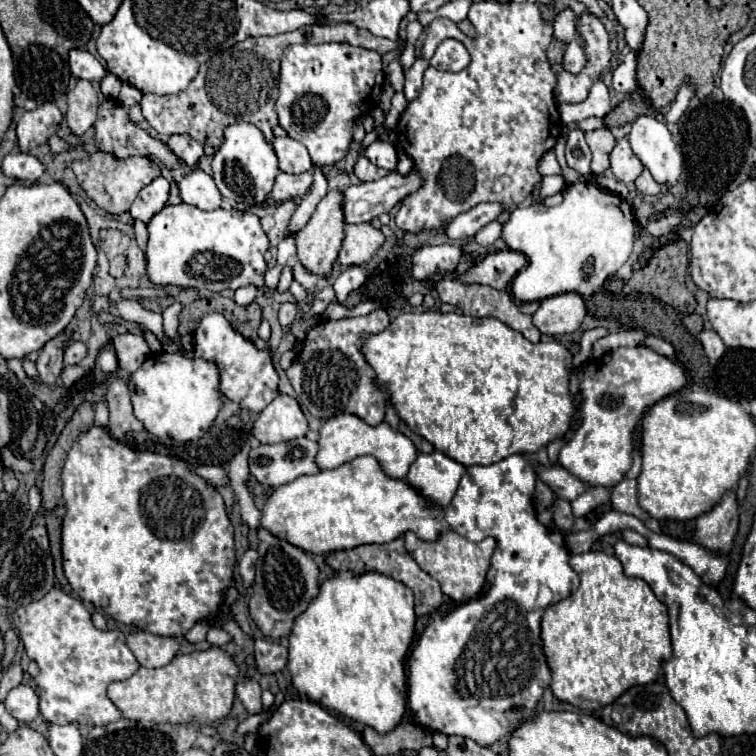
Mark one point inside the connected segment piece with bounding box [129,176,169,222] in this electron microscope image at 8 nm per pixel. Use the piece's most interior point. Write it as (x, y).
(154, 196)

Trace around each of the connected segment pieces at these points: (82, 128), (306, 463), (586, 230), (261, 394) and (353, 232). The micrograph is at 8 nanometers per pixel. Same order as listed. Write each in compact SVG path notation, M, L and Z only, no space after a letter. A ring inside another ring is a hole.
M79 80L73 90L67 92L67 126L77 134L83 136L97 120L97 90L91 86L89 80Z
M307 436L279 444L257 444L249 452L251 474L271 488L289 484L303 474L317 474L317 442Z
M591 182L567 184L561 194L563 202L559 206L549 208L545 204L531 204L527 208L517 208L503 226L507 246L527 256L527 266L511 284L513 296L521 302L543 300L563 292L591 296L601 288L601 278L615 274L629 259L634 246L635 216L623 198L601 192ZM589 260L595 260L595 266L591 272L585 272ZM595 269L603 270L603 276L593 276Z
M215 312L203 316L199 328L193 334L193 354L205 360L215 360L221 368L221 392L237 402L241 408L259 414L273 398L279 396L279 374L271 360L271 350L259 350L251 340L241 336L229 320Z
M369 222L363 224L347 224L345 226L345 240L339 250L339 262L349 266L359 266L373 258L373 254L383 246L385 236L379 228L371 226Z

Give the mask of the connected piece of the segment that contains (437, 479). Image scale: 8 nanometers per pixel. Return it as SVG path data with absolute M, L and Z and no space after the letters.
M421 452L409 468L407 482L423 492L435 506L447 506L459 486L463 472L465 466L443 452Z

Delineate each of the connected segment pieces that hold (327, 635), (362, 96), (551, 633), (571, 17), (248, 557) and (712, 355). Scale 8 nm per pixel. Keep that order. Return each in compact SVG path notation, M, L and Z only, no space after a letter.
M337 572L321 584L319 596L295 618L287 664L291 682L327 710L387 734L407 710L405 660L413 634L411 588L375 572L357 578L351 572Z
M329 42L329 44L293 44L285 50L281 60L281 82L277 98L279 124L287 134L309 150L313 160L313 186L303 202L297 206L289 230L297 232L307 224L317 202L327 194L327 178L321 174L319 166L337 164L349 150L351 132L355 120L371 108L373 88L383 86L385 72L381 64L381 54L375 50L365 50L351 46L347 42Z
M585 552L571 556L573 570L581 576L581 586L567 600L551 604L541 622L543 650L553 674L553 694L583 710L601 710L617 700L627 688L635 684L649 684L661 672L661 664L671 658L669 648L669 614L667 606L653 594L649 584L641 578L623 574L623 566L615 556L605 552Z
M563 8L553 18L553 40L559 40L563 44L571 42L575 36L575 12L571 8Z
M249 548L243 558L239 560L239 574L243 578L245 586L251 586L253 578L255 578L255 562L257 562L257 550Z
M701 330L699 340L701 340L703 348L705 348L705 354L709 356L709 362L715 366L719 362L719 358L723 356L723 352L725 352L723 340L713 330Z

